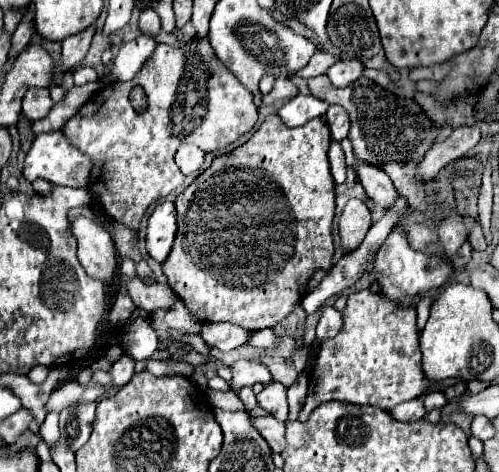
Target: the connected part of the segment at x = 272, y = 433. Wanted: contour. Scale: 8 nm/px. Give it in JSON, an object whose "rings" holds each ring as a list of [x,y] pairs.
{"rings":[[[266,415],[266,417],[254,419],[254,427],[268,441],[268,445],[272,447],[274,453],[282,453],[286,449],[286,437],[284,437],[286,425],[284,423],[280,423],[278,419],[274,419],[272,415]]]}

